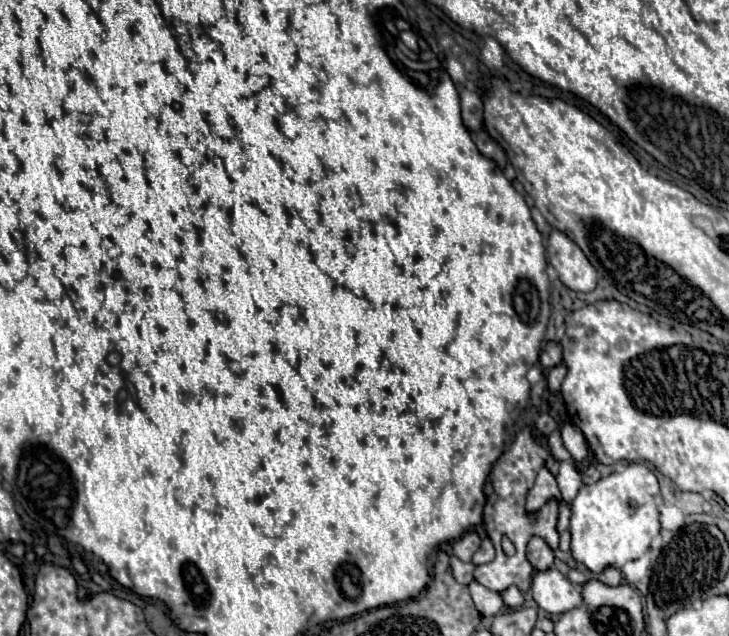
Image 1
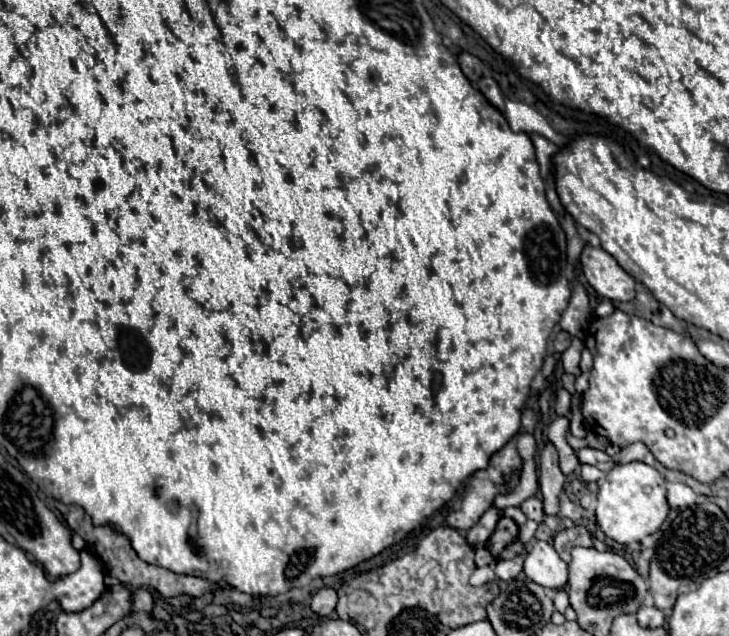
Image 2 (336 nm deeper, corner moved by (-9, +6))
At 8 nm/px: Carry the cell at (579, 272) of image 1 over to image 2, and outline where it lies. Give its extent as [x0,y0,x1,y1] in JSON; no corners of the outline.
[581,244,635,302]

